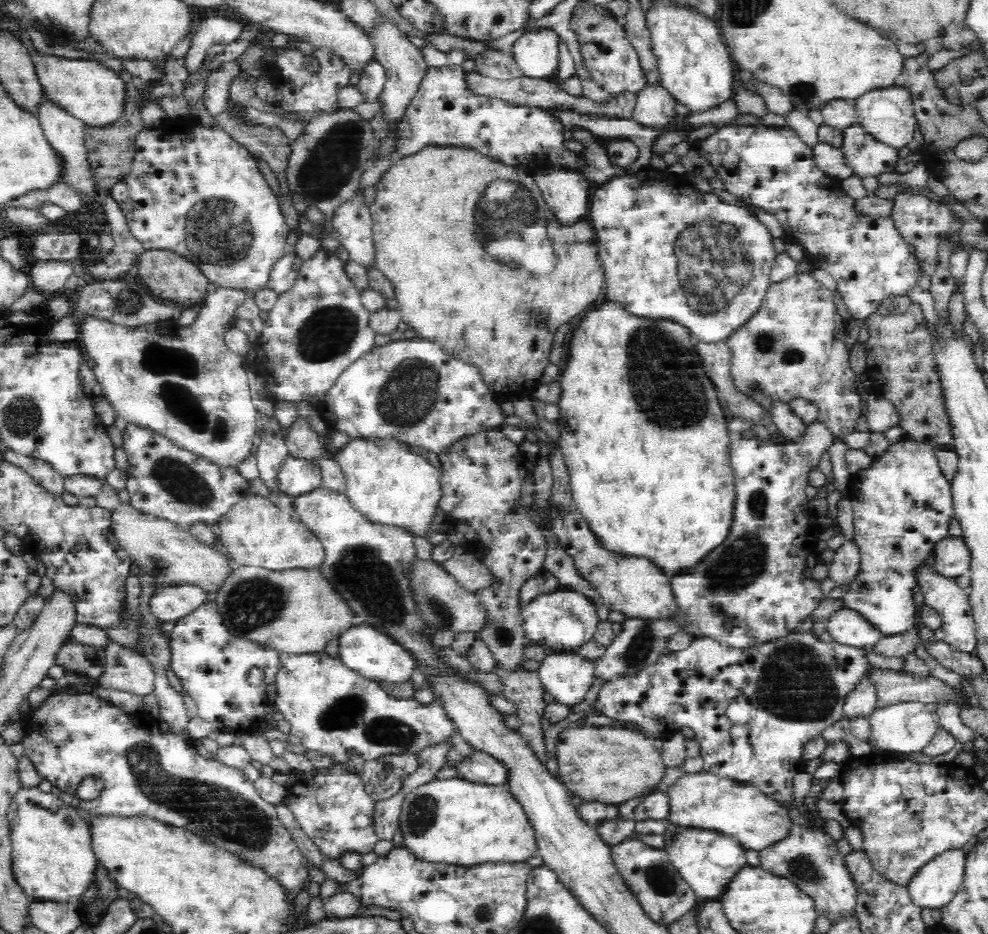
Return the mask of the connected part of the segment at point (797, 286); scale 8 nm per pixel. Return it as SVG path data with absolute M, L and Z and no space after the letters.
M811 272L797 273L795 277L782 282L771 283L760 310L726 341L735 385L750 395L753 388L758 388L772 400L789 402L794 398L804 398L812 401L818 409L817 421L826 426L833 437L854 432L862 402L860 388L855 384L854 373L848 362L849 353L842 340L844 326L846 320L838 315L832 291L816 281Z

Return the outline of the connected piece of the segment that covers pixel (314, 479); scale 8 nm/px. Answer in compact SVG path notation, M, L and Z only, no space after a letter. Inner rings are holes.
M288 455L278 468L275 482L277 490L295 498L321 486L320 469L317 462L310 465Z

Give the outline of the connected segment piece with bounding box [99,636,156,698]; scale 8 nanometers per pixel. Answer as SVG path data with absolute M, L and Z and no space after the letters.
M106 636L108 667L100 676L100 687L130 692L134 696L148 696L154 692L155 675L151 665L139 654Z

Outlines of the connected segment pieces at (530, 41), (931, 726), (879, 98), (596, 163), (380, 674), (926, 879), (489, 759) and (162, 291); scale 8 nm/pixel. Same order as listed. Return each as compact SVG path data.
M552 29L526 31L512 46L512 56L522 76L547 79L558 69L559 36Z
M906 701L877 709L869 718L871 742L883 751L883 755L921 752L940 727L934 703Z
M892 85L888 88L865 92L854 101L854 105L857 122L876 140L898 149L907 146L912 140L917 118L913 109L913 96L904 85Z
M571 127L571 131L574 140L581 141L586 145L586 149L580 152L587 156L588 159L588 166L586 166L586 170L582 174L584 174L584 177L588 177L592 184L600 186L612 178L626 175L627 168L613 166L608 161L604 148L596 142L593 134L588 129L579 130Z
M362 624L353 625L339 637L340 659L348 668L358 671L366 679L376 679L376 682L400 683L411 679L414 668L418 665L418 657L406 649L406 646L398 644L392 636L380 632L377 628Z
M950 848L921 866L907 886L913 903L922 909L948 904L963 883L966 861L962 848Z
M473 750L470 756L464 757L456 766L460 778L474 783L496 785L510 784L510 769L498 757L488 752Z
M146 248L139 256L137 266L139 275L152 290L154 296L181 308L196 307L210 286L208 277L202 272L202 269L194 264L194 261L188 260L182 256L182 253L174 252L174 250Z

